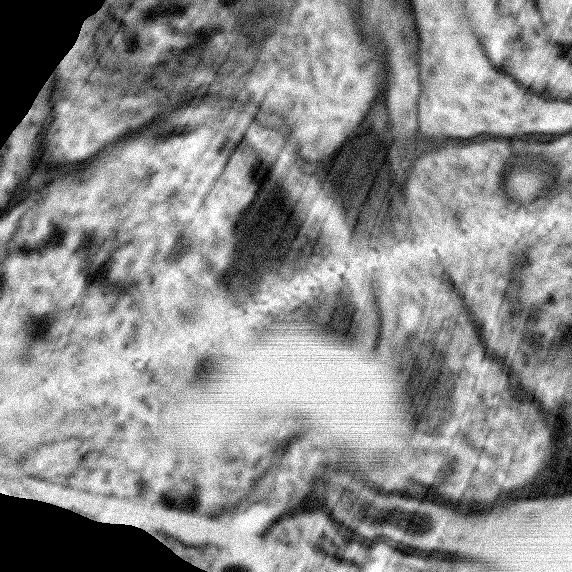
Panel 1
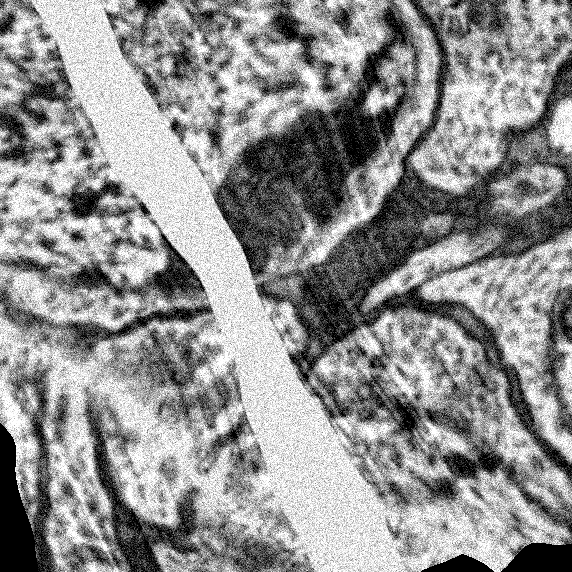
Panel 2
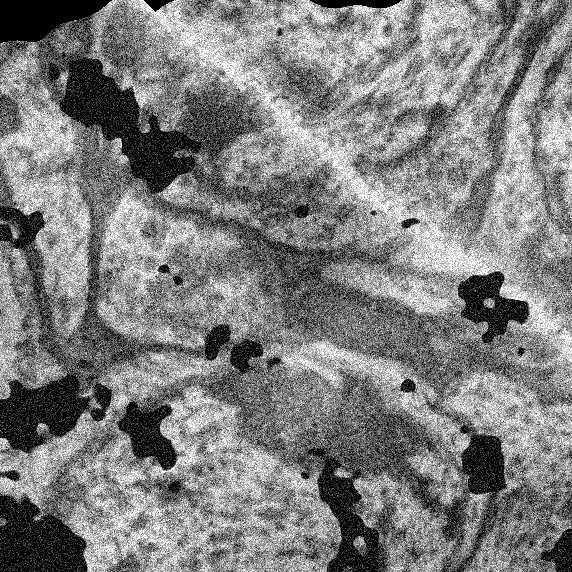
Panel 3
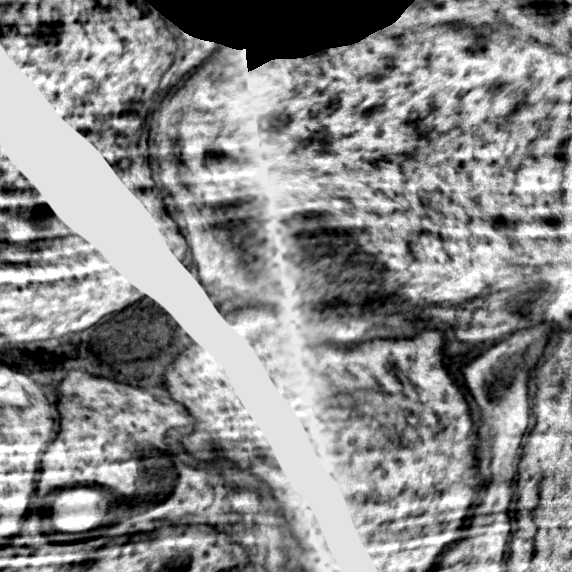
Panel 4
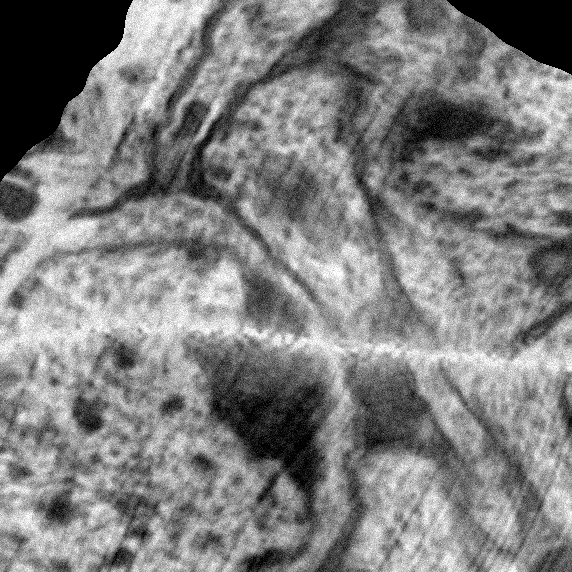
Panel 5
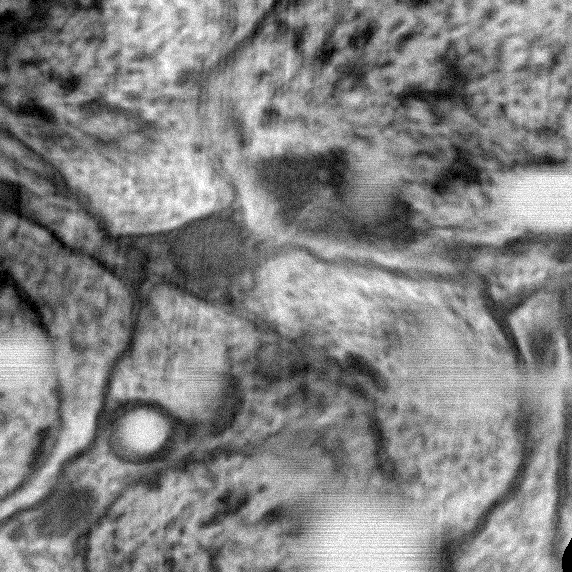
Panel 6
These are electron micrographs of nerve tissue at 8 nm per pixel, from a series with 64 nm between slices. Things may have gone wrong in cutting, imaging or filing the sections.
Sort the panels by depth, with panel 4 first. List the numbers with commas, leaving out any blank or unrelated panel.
4, 6, 1, 5, 2, 3

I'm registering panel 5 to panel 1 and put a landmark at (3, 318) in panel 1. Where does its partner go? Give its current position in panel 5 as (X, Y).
(43, 543)

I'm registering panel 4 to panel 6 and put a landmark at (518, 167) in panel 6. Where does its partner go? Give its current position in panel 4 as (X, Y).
(473, 225)

